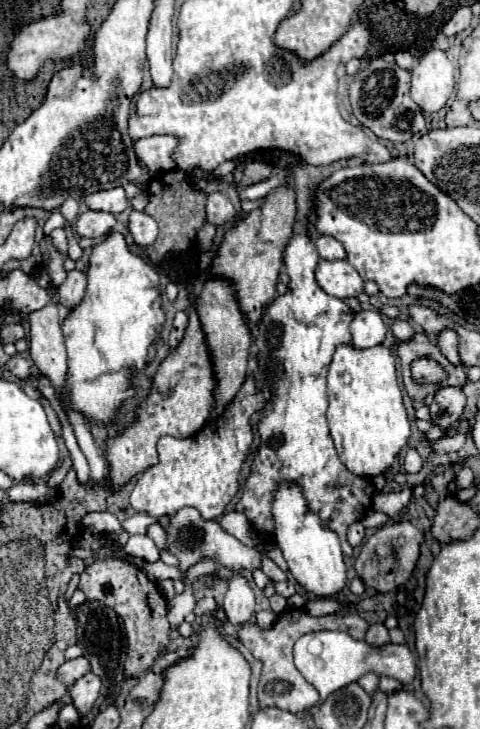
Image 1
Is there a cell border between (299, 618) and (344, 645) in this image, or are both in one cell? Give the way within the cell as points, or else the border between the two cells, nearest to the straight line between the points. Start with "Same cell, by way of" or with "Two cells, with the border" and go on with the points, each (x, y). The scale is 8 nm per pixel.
Two cells, with the border (294, 661), (294, 645), (302, 635), (308, 633), (317, 633), (318, 631), (325, 630), (343, 631), (356, 641), (365, 640)

